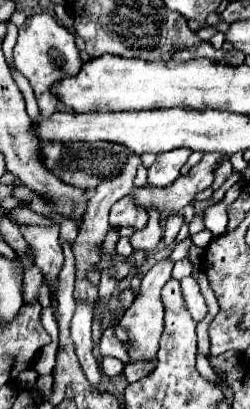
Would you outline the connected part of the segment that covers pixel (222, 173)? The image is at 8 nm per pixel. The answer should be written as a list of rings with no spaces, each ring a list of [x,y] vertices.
[[[223,161],[221,163],[221,167],[215,170],[215,179],[212,184],[212,189],[217,190],[225,183],[225,179],[229,177],[233,173],[233,167],[231,167],[231,163],[229,161]]]

